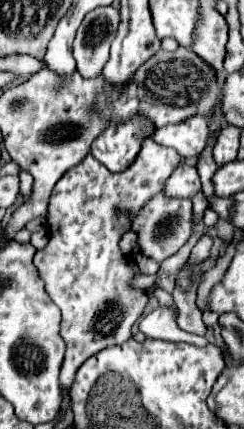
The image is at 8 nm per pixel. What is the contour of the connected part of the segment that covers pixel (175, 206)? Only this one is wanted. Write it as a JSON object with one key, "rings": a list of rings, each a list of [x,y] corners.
{"rings":[[[164,193],[154,195],[148,199],[138,213],[132,215],[130,231],[138,235],[136,245],[142,255],[154,259],[156,263],[162,263],[170,255],[174,255],[182,245],[188,243],[192,229],[194,229],[194,213],[192,213],[192,201],[190,199],[178,199],[178,197],[166,197]]]}

